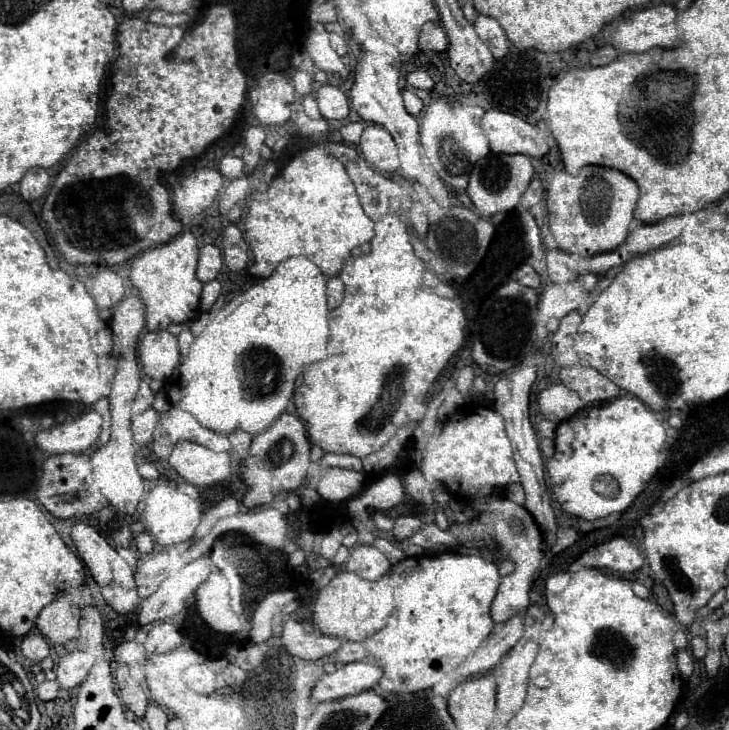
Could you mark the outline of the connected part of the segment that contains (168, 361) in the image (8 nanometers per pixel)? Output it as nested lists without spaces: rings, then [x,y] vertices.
[[[168,331],[146,333],[138,341],[138,357],[144,367],[144,373],[150,379],[164,379],[174,373],[180,363],[180,351],[176,337]]]

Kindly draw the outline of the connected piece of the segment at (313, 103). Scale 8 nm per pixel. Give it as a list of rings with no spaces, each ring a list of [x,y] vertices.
[[[308,93],[308,95],[302,97],[302,109],[304,109],[306,115],[310,115],[310,117],[320,117],[320,113],[318,113],[318,101],[316,101],[314,93]]]

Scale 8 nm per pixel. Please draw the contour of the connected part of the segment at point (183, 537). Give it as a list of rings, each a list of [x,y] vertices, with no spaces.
[[[156,485],[148,493],[146,509],[144,509],[144,519],[146,519],[148,531],[156,537],[156,541],[160,545],[182,545],[182,543],[186,543],[192,537],[192,533],[194,533],[194,529],[196,529],[196,525],[200,521],[200,515],[202,515],[200,501],[188,497],[186,493],[178,491],[176,487]]]

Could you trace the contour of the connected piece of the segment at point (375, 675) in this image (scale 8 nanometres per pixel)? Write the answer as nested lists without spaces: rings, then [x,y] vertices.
[[[370,661],[336,665],[334,673],[328,673],[318,681],[312,699],[320,703],[320,701],[342,699],[348,695],[358,695],[366,689],[374,689],[382,677],[384,677],[382,667]]]

